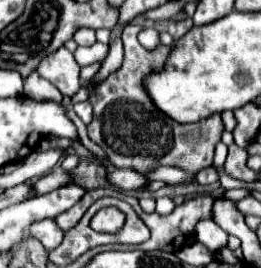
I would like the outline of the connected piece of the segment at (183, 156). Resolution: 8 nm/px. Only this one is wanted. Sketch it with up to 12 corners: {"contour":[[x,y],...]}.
{"contour":[[124,33],[124,63],[92,87],[88,137],[118,169],[210,167],[224,123],[182,125],[144,79],[170,47]]}

